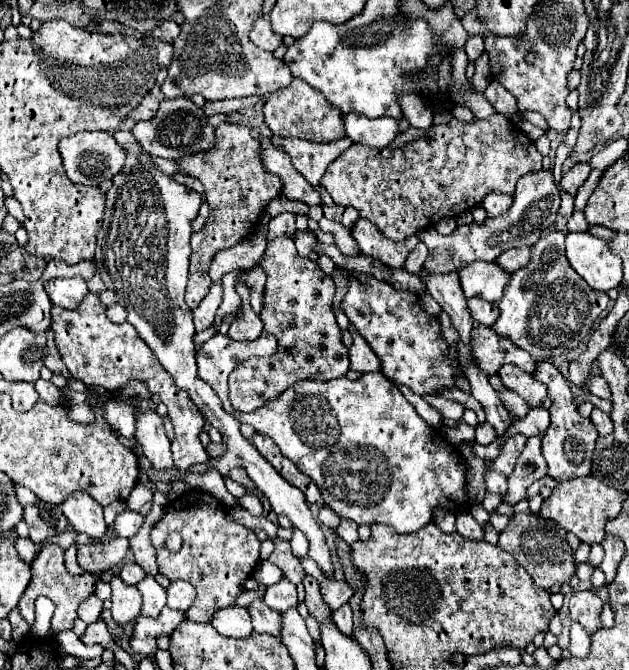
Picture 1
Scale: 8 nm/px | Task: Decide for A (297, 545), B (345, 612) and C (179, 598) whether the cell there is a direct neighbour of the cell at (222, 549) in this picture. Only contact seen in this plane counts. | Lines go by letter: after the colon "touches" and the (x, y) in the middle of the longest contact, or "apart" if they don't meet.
A: apart
B: apart
C: touches (194, 589)

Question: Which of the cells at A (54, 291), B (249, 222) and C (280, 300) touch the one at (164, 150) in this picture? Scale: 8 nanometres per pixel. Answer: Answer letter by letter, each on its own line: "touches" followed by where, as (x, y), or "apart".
A: apart
B: touches (204, 150)
C: apart

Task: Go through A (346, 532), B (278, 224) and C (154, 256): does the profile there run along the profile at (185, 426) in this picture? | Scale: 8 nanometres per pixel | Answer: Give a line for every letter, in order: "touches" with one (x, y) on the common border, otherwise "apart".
A: apart
B: apart
C: touches (166, 370)

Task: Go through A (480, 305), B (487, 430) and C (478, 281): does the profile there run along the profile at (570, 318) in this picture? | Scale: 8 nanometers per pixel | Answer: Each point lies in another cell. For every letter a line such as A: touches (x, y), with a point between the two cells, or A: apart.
A: touches (498, 315)
B: apart
C: touches (506, 284)

